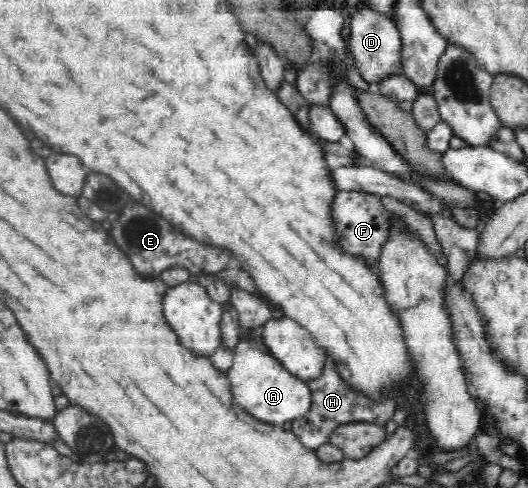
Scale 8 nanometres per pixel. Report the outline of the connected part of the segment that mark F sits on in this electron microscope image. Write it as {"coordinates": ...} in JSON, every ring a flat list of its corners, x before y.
{"coordinates":[[337,191,330,215,336,227,336,245,344,253,362,257,368,266,378,265,381,246,387,238,387,210,380,197,366,191]]}

